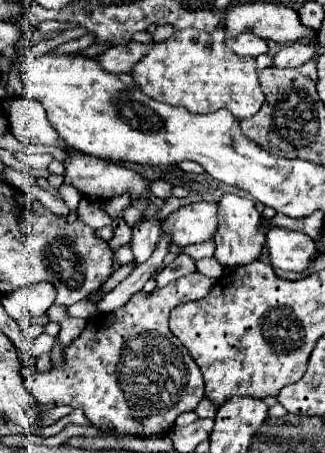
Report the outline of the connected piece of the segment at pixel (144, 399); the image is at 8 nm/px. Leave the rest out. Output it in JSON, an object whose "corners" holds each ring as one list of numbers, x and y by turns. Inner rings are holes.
{"corners":[[189,273,163,289,155,289,153,293,139,291,129,299,121,311,113,311,113,315,95,315,89,319,85,331,65,349,65,365,59,369,51,369,49,373,35,373,25,379,29,395,33,401,45,409,55,405,71,405,85,411,87,419,101,429,109,429,115,435,133,435,133,437,151,437,163,431,169,431,177,419,177,415,185,411,193,411,203,395,203,375,199,373,197,363,191,359,189,351,181,345,181,341,169,331,169,313,183,303,196,301,205,297,213,287,213,281,201,273],[145,341,145,349,139,357,133,351,133,345,141,345]]}

